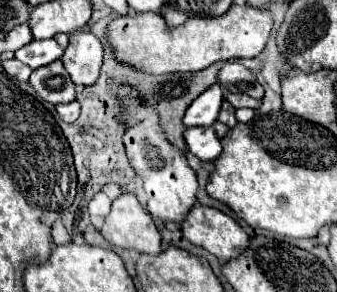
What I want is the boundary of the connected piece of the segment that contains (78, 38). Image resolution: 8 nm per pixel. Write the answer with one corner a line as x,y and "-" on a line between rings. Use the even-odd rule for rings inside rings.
92,32
70,34
70,44
64,52
64,68
74,84
90,86
96,82
104,56
104,44

